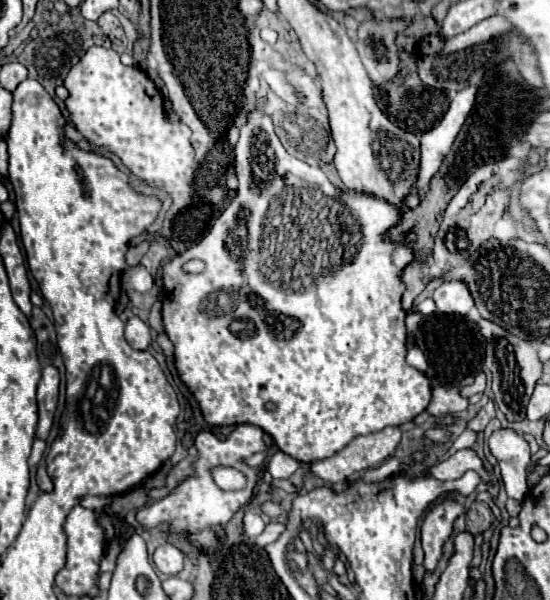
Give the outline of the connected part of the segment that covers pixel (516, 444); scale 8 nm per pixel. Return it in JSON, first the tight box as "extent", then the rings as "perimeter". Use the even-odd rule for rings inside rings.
{"extent":[488,430,532,502],"perimeter":[[[498,430],[488,440],[492,454],[498,460],[500,474],[508,496],[522,502],[529,492],[528,466],[532,464],[530,446],[514,430]]]}

